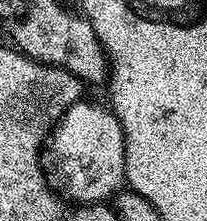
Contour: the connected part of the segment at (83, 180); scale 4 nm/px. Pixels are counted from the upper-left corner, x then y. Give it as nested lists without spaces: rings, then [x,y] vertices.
[[[81,99],[69,105],[56,122],[50,134],[50,149],[52,145],[52,157],[56,160],[56,173],[64,184],[63,196],[69,202],[80,205],[95,205],[104,203],[113,196],[116,190],[125,184],[124,180],[124,132],[118,123],[116,114],[111,108],[95,105],[92,101]]]

